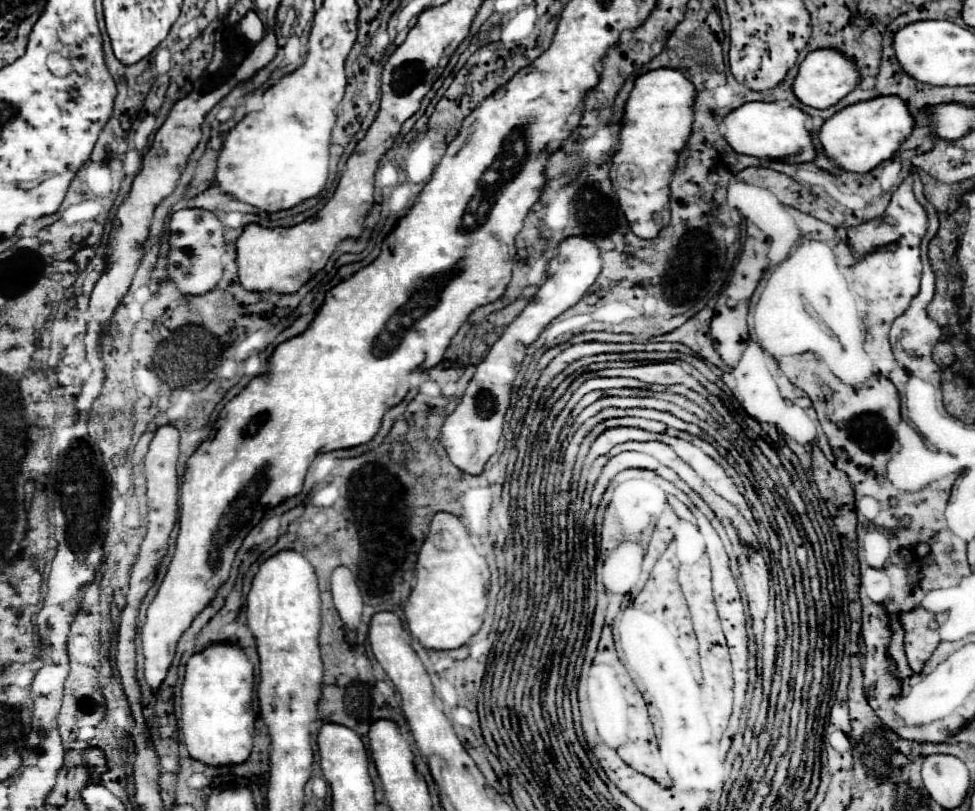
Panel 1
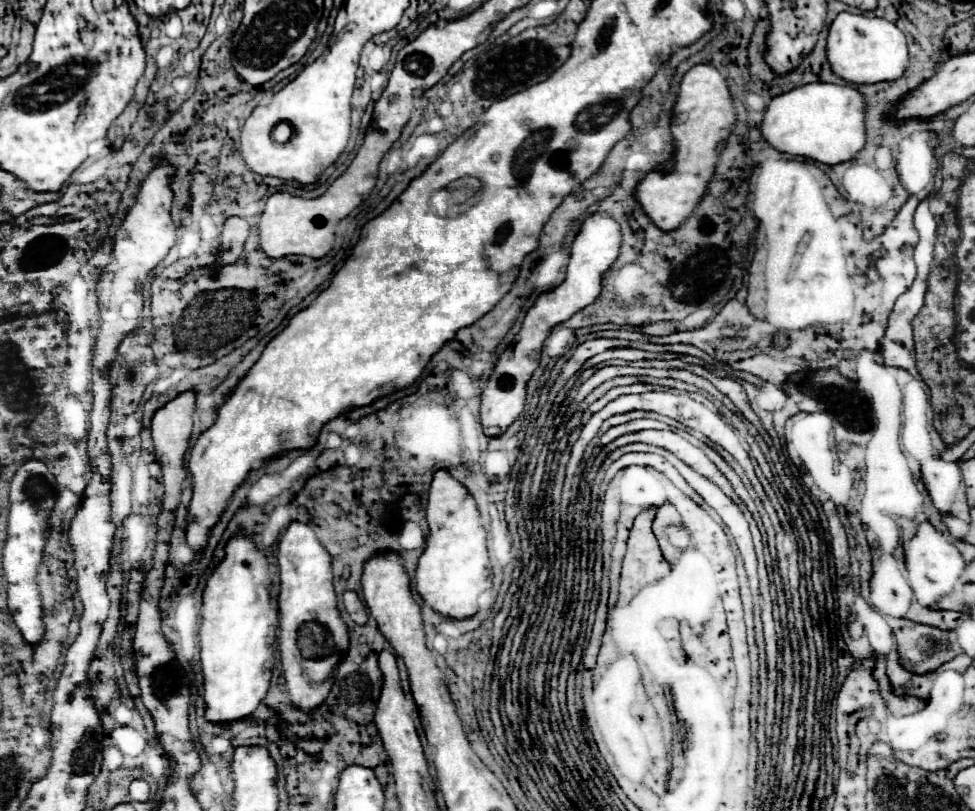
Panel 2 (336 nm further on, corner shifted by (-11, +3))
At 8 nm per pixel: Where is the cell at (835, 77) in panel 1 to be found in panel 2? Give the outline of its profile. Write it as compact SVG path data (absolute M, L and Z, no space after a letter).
M842 12L834 18L826 40L826 58L832 72L848 84L876 84L898 80L908 66L908 48L904 34L884 18Z

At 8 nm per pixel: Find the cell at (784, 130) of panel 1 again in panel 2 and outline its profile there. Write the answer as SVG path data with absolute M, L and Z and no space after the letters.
M806 84L772 98L760 124L764 140L778 152L836 166L852 160L864 148L864 100L856 88L836 84Z

